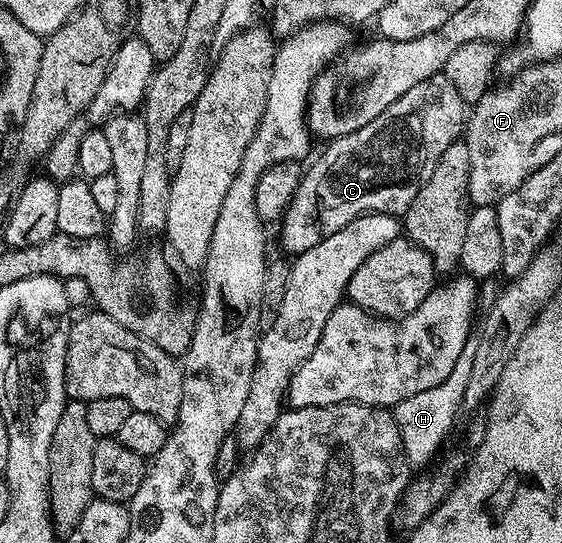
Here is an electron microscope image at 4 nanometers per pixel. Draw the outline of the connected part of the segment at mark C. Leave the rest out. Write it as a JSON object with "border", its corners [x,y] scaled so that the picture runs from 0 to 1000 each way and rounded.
{"border":[[[779,136],[760,144],[760,151],[746,151],[746,158],[731,158],[731,166],[724,166],[724,173],[717,173],[717,180],[703,180],[703,188],[696,188],[696,195],[689,195],[689,203],[681,203],[681,210],[674,210],[674,217],[667,217],[667,225],[653,225],[653,232],[646,232],[625,247],[607,250],[601,258],[584,260],[577,267],[578,282],[552,309],[541,311],[532,343],[511,379],[507,396],[496,407],[502,453],[511,462],[521,464],[520,468],[534,468],[553,460],[553,453],[568,453],[568,446],[575,446],[575,438],[589,438],[589,431],[596,431],[596,424],[610,424],[610,416],[632,409],[632,401],[641,398],[689,394],[690,398],[712,400],[728,385],[731,372],[738,372],[738,357],[746,357],[746,350],[753,350],[753,335],[760,335],[760,328],[767,328],[767,313],[774,313],[774,306],[781,300],[781,284],[788,284],[788,276],[795,276],[795,269],[802,269],[811,258],[822,256],[829,227],[831,193],[827,186],[817,180],[810,158],[802,158],[797,144],[790,136]]]}

